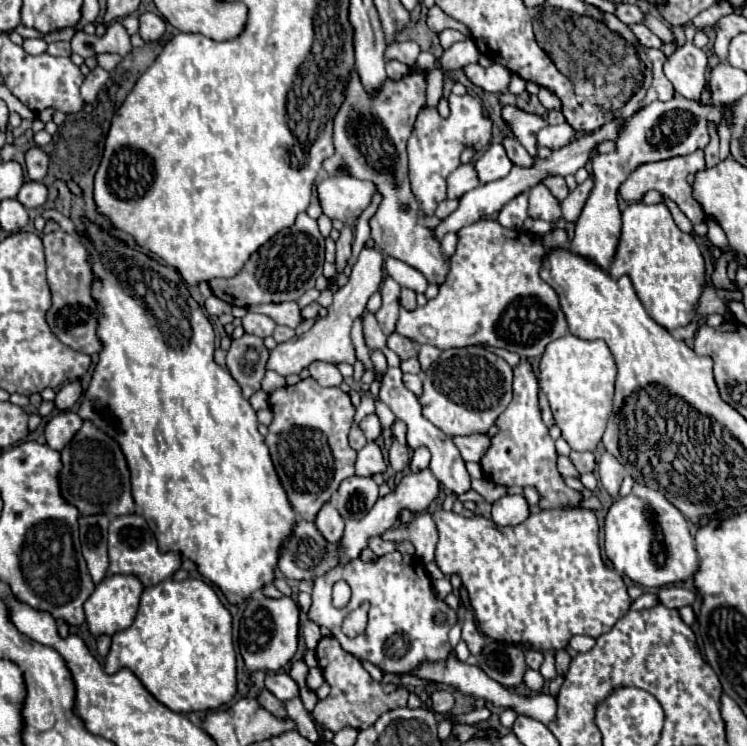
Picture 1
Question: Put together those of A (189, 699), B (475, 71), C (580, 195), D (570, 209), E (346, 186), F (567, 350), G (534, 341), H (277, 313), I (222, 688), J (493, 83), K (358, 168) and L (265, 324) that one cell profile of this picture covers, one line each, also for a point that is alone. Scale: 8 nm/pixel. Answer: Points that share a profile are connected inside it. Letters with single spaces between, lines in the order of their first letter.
A I
B J
C D
E
F
G
H
K
L

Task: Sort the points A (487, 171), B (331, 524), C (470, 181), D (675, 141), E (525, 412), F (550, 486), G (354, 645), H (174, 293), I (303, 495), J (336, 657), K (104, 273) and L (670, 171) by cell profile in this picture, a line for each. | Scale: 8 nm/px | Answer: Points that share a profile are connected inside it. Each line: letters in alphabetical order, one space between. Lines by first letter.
A
B
C
D
E F
G
H K
I
J
L

